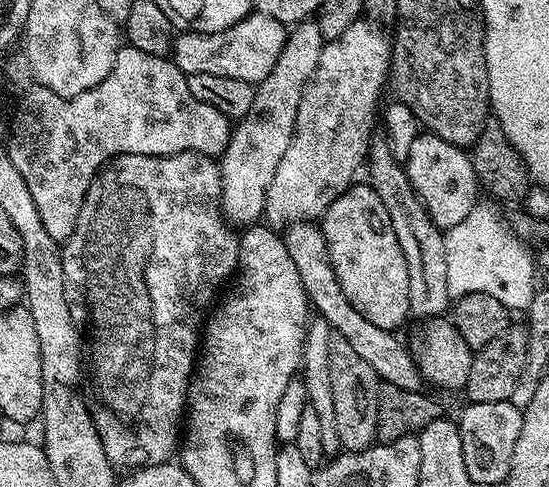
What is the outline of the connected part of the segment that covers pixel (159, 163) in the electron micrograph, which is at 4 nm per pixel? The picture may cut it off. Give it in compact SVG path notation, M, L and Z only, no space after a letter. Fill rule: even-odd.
M180 152L170 156L127 154L113 157L91 182L83 206L79 210L75 230L63 241L60 250L67 306L74 323L83 326L83 372L87 377L87 384L89 380L87 403L90 412L93 413L93 422L97 425L97 432L101 436L103 450L109 463L117 470L121 468L136 470L166 463L172 457L169 455L172 452L174 455L179 448L179 429L182 427L183 413L187 408L189 381L192 380L195 371L199 335L202 333L207 311L214 303L213 295L216 294L220 284L228 276L230 279L236 273L239 263L238 233L230 227L221 211L220 163L214 157L204 156L198 152Z

